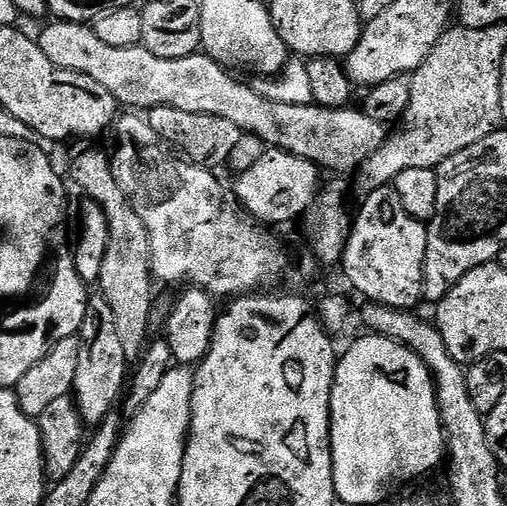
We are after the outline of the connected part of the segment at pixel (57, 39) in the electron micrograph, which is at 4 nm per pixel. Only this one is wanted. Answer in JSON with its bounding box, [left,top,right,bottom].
[36,20,388,176]

